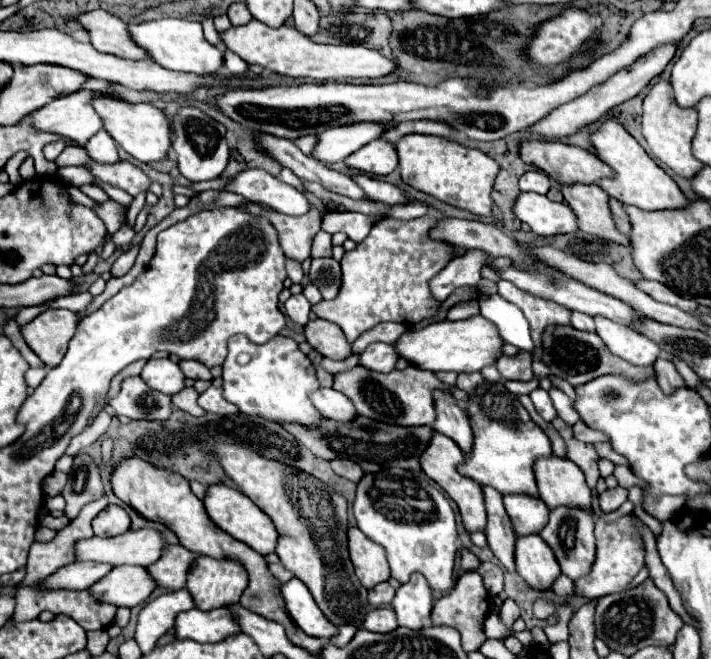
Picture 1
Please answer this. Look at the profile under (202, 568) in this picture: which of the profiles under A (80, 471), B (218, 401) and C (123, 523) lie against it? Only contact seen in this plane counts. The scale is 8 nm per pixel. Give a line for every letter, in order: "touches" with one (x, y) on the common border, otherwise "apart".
A: apart
B: apart
C: apart

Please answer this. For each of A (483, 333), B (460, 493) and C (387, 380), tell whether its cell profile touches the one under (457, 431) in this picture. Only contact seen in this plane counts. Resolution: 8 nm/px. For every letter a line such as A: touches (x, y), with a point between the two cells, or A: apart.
A: apart
B: touches (451, 439)
C: touches (434, 403)

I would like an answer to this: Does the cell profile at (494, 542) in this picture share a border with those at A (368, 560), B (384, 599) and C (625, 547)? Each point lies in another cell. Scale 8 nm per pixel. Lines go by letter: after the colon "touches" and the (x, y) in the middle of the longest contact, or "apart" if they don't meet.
A: apart
B: apart
C: apart

